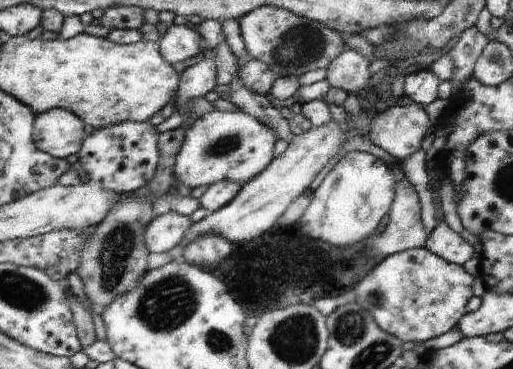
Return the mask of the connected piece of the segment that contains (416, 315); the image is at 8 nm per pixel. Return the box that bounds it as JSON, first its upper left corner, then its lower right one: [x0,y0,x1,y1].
[357,248,471,342]

